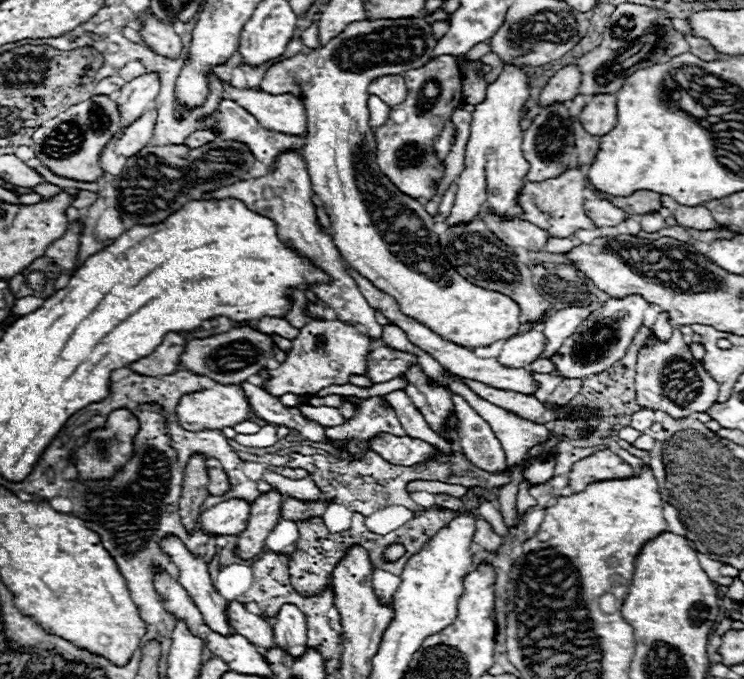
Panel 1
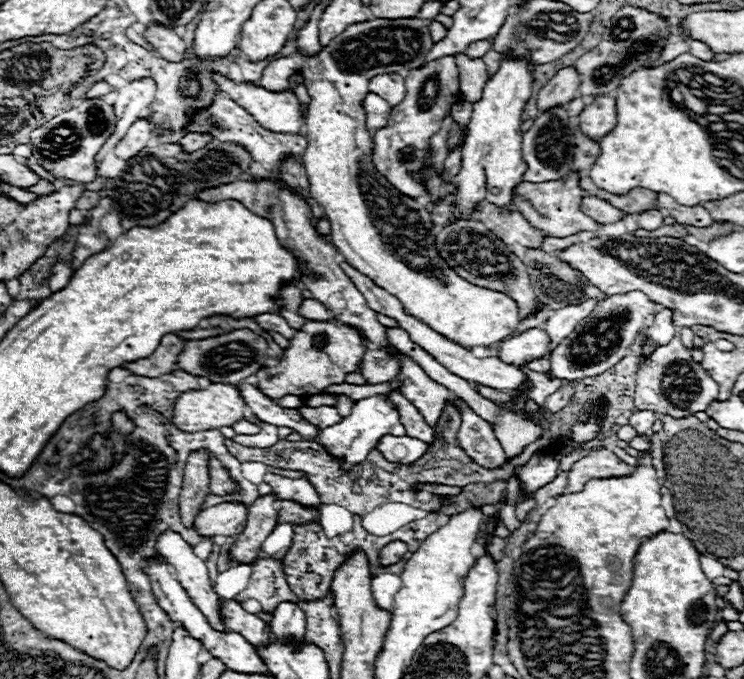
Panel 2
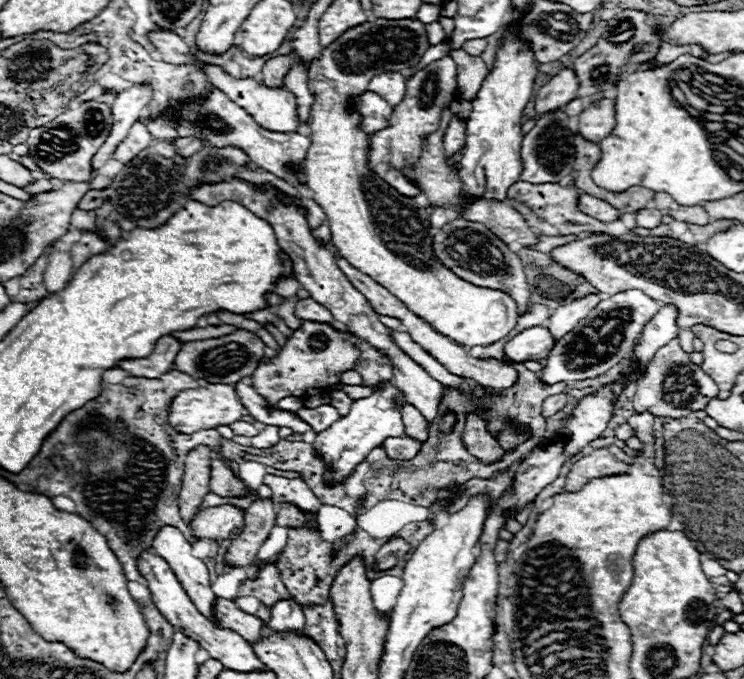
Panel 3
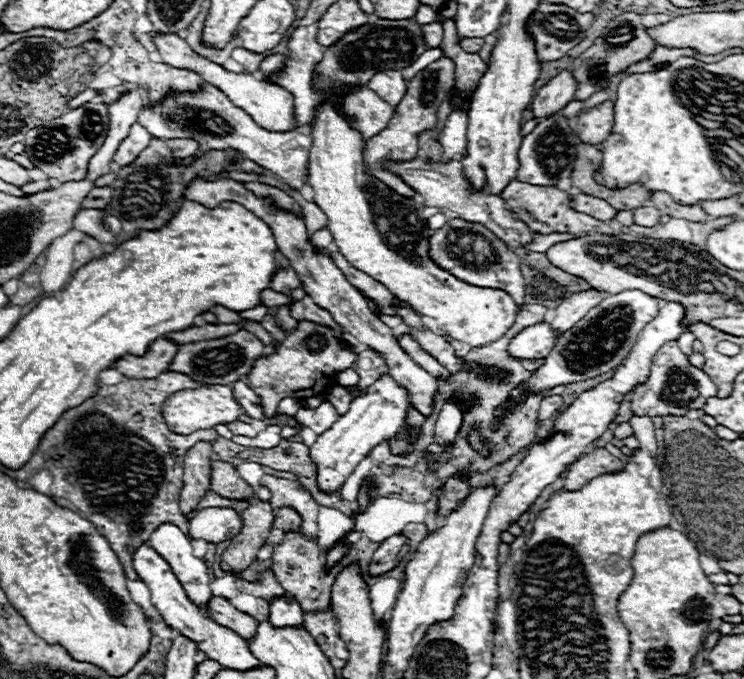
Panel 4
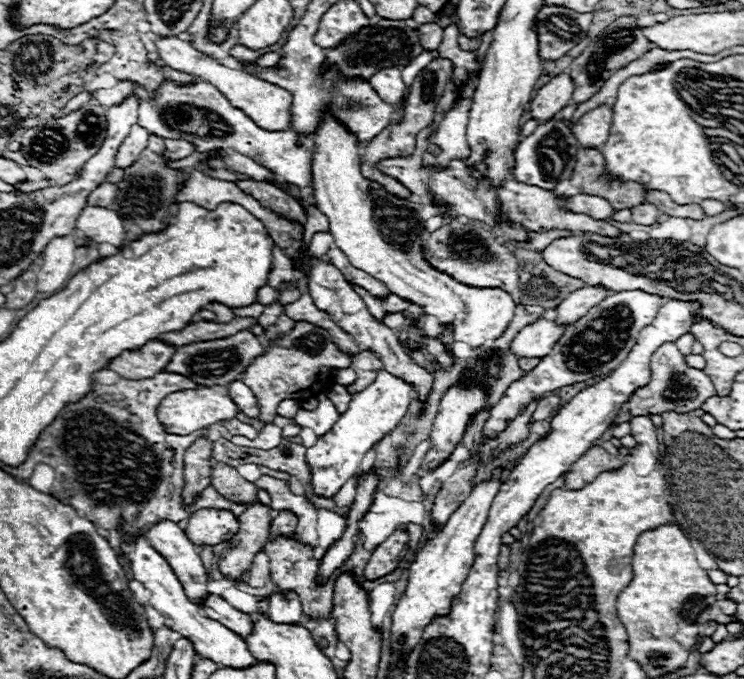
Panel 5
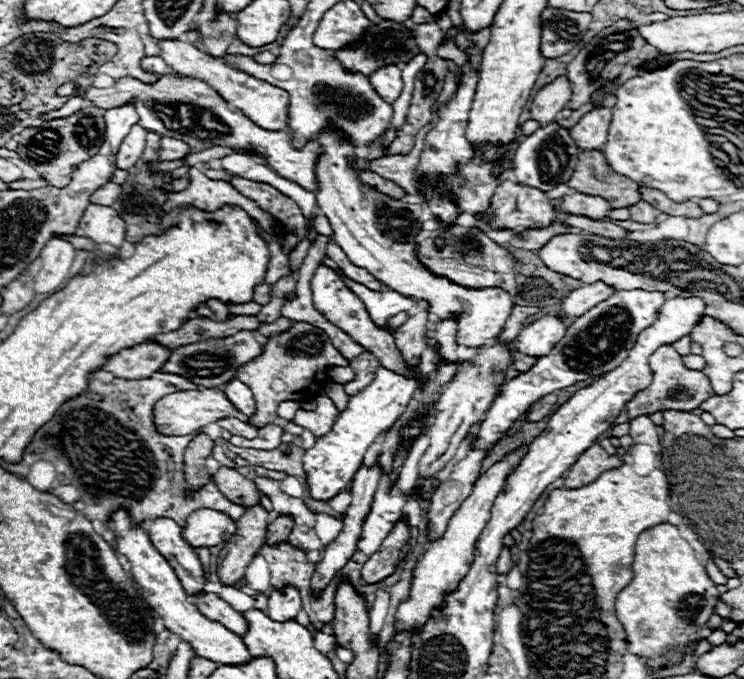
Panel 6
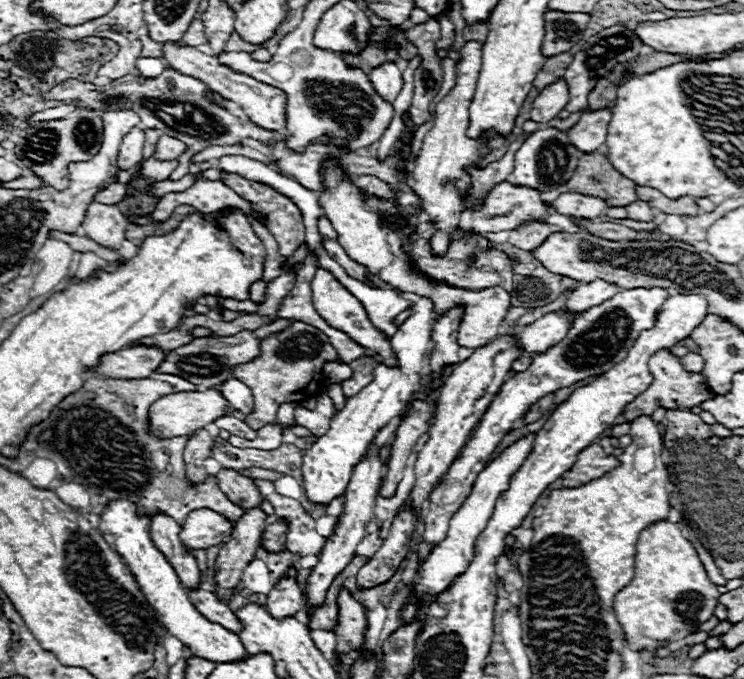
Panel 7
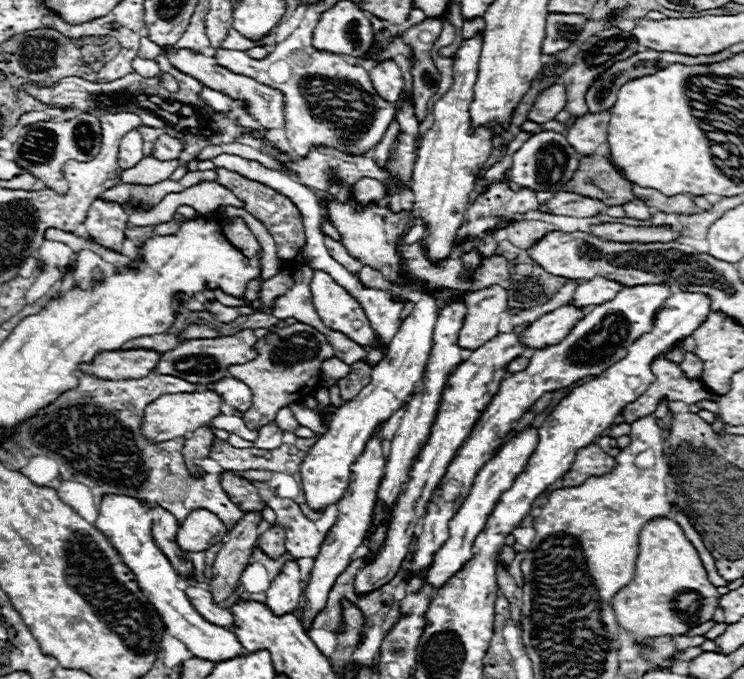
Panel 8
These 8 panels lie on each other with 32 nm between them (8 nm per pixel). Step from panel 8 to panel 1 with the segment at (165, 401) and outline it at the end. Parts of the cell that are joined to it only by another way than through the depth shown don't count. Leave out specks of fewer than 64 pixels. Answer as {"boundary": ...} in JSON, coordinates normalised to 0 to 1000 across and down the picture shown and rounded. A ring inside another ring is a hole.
{"boundary":[[[293,566],[272,577],[250,580],[250,586],[245,586],[245,592],[239,595],[239,619],[250,633],[298,633],[304,627],[328,622],[336,613],[341,613],[341,607],[336,601],[336,592],[331,589],[325,568],[320,566],[306,566],[306,568]]]}

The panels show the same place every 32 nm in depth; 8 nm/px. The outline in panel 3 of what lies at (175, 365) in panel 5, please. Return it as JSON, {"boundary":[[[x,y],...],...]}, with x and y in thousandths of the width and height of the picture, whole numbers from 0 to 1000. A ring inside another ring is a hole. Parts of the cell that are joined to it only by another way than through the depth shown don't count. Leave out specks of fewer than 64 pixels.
{"boundary":[[[317,486],[312,492],[293,495],[293,498],[250,504],[237,524],[234,542],[255,551],[258,557],[274,557],[282,566],[315,566],[315,563],[323,563],[325,557],[336,554],[347,542],[347,536],[358,524],[355,513],[358,513],[358,507],[344,492],[339,492],[333,486]]]}

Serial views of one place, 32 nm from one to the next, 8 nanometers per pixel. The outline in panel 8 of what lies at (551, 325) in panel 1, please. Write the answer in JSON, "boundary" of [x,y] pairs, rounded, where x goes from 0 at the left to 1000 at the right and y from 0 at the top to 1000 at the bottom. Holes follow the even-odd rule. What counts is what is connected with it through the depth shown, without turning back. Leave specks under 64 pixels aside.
{"boundary":[[[798,409],[793,415],[785,415],[774,424],[769,442],[763,445],[763,451],[772,454],[790,454],[790,451],[804,451],[809,445],[817,445],[820,439],[825,439],[825,433],[831,433],[836,427],[836,421],[825,412],[815,412],[815,409]]]}

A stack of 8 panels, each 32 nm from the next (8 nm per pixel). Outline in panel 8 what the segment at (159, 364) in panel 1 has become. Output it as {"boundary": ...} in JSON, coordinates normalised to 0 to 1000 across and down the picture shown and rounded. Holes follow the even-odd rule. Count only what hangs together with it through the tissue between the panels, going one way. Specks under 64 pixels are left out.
{"boundary":[[[159,515],[132,521],[126,536],[110,536],[108,545],[126,557],[142,560],[185,560],[199,554],[218,521],[210,515]]]}

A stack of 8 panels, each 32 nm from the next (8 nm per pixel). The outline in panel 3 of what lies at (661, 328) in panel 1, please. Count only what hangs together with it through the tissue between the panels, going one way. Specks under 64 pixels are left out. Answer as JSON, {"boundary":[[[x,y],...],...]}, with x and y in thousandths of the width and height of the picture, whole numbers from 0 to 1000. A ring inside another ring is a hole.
{"boundary":[[[892,451],[879,468],[876,474],[863,486],[860,492],[860,504],[855,510],[855,536],[866,539],[879,518],[892,510],[895,504],[901,504],[903,498],[911,495],[911,480],[909,480],[909,454],[906,451]]]}

